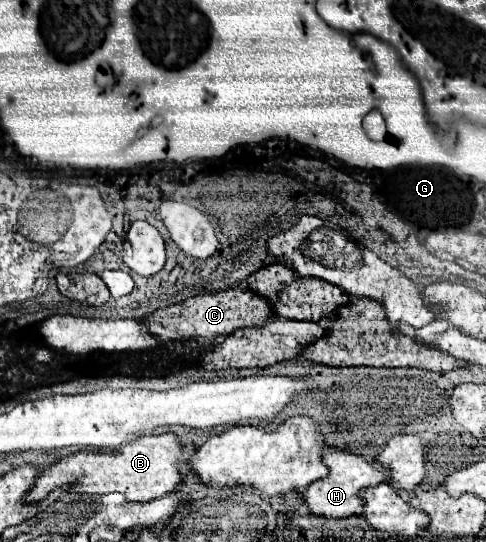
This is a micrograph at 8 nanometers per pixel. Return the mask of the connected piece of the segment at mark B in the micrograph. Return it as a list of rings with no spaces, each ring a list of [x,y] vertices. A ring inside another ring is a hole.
[[[173,434],[141,436],[113,450],[75,452],[67,458],[61,458],[53,466],[45,468],[23,500],[27,504],[37,504],[45,500],[51,490],[63,486],[69,492],[79,492],[89,496],[121,492],[129,502],[149,502],[173,492],[175,486],[181,484],[181,474],[177,470],[179,458],[181,458],[181,444]]]

